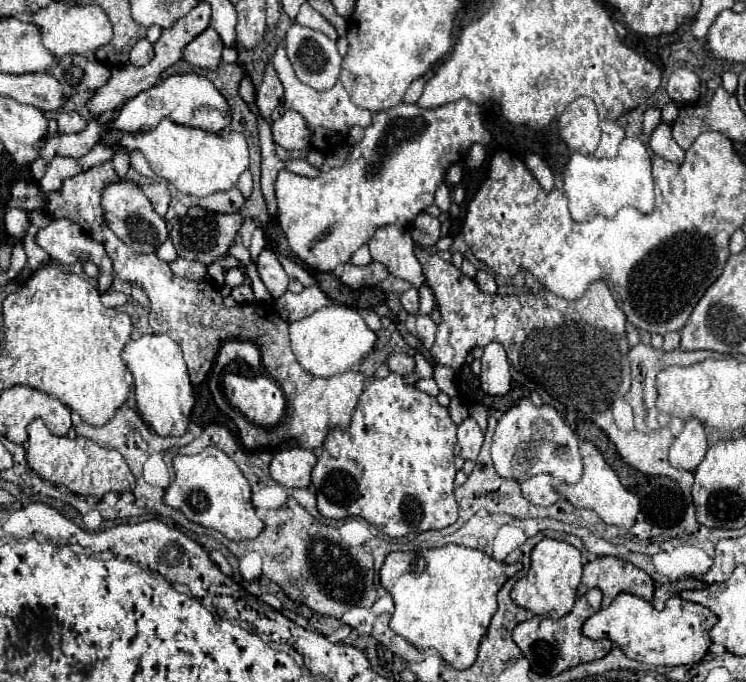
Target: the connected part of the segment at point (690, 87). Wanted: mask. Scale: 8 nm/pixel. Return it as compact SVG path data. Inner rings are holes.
M677 69L677 71L671 73L665 89L667 89L669 97L677 105L681 105L681 103L697 101L699 99L699 87L701 87L701 81L699 81L699 77L693 71Z

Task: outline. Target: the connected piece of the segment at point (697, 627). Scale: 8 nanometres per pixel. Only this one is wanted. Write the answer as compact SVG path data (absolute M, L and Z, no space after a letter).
M617 595L609 607L599 609L583 623L583 635L589 639L609 639L629 659L649 665L689 665L699 663L707 653L711 639L709 631L717 623L715 613L703 605L679 599L665 601L665 609L657 611L649 601L637 595Z

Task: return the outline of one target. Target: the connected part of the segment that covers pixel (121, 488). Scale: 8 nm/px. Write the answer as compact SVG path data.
M35 419L27 427L29 439L27 439L27 465L41 477L51 481L53 485L63 485L71 489L77 495L83 497L97 497L101 499L105 493L125 493L135 487L135 477L129 471L125 459L119 451L103 449L91 439L85 437L57 437L51 435L47 425L41 419Z

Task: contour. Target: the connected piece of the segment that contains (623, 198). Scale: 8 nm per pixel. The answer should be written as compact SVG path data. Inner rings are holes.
M623 137L619 145L619 153L613 159L597 159L593 153L585 155L567 145L573 157L569 159L563 172L564 193L569 199L569 211L575 221L585 221L591 215L599 213L611 219L621 207L631 205L643 213L653 211L655 195L653 195L653 177L651 177L651 157L645 143L637 137Z

